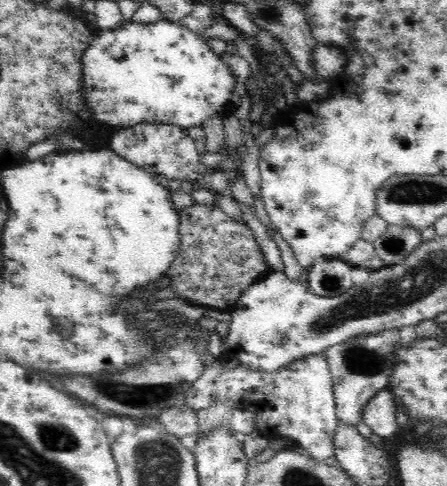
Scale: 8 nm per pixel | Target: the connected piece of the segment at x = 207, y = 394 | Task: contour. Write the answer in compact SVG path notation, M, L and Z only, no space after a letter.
M325 355L304 356L278 372L258 372L247 366L224 368L219 361L205 365L202 376L186 392L186 402L198 413L212 404L231 402L234 409L250 411L264 438L288 438L315 461L333 462L339 419L335 408L334 379Z

